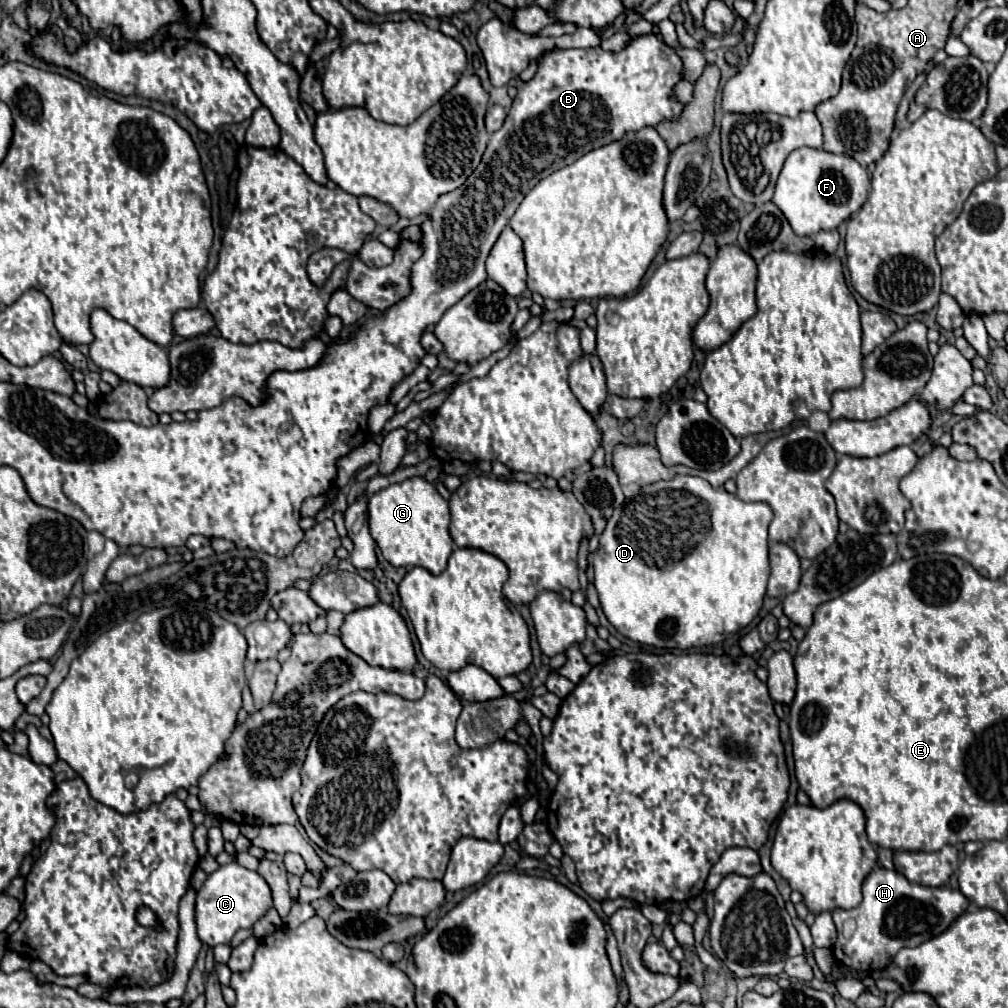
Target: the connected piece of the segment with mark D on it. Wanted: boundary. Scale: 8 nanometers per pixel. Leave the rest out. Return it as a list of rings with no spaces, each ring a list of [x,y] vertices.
[[[679,474],[671,480],[661,480],[661,482],[649,484],[649,486],[643,486],[639,496],[625,500],[625,504],[619,506],[619,510],[615,510],[615,514],[609,518],[609,522],[601,534],[599,548],[591,554],[591,562],[595,568],[595,588],[597,588],[599,602],[601,602],[601,608],[605,612],[607,620],[623,636],[627,636],[639,644],[647,644],[647,646],[655,646],[655,648],[689,650],[689,648],[709,646],[709,644],[727,640],[731,634],[735,634],[741,628],[745,628],[747,624],[751,624],[763,606],[767,578],[771,572],[769,554],[767,554],[767,528],[769,528],[771,520],[773,520],[773,510],[765,502],[743,502],[735,494],[729,494],[723,488],[713,488],[707,480],[697,478],[697,476]]]

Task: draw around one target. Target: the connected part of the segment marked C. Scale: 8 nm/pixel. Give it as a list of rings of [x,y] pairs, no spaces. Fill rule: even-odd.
[[[237,862],[225,864],[217,872],[209,874],[205,884],[197,890],[197,904],[195,904],[197,934],[201,942],[207,942],[211,948],[217,944],[229,944],[229,940],[237,930],[251,928],[271,908],[273,908],[271,888],[267,886],[263,876],[239,866]]]

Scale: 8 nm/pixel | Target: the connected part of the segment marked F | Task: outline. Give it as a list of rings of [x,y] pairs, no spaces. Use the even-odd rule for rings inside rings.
[[[797,148],[785,160],[773,202],[785,214],[797,236],[813,236],[819,230],[835,230],[857,212],[869,196],[869,186],[867,170],[853,158],[815,148]]]

